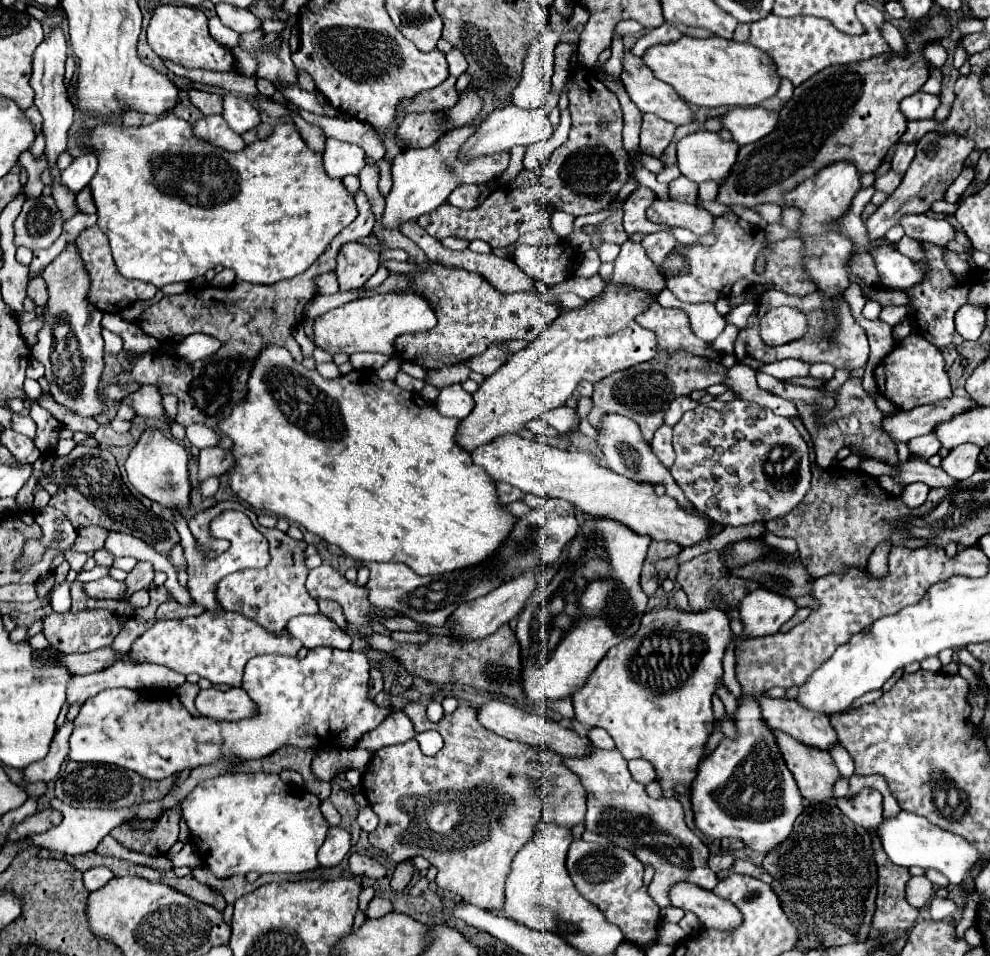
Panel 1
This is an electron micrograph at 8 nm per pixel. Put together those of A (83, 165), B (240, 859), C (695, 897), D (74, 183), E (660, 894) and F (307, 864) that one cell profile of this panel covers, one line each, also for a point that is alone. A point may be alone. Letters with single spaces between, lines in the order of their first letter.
A D
B F
C
E

